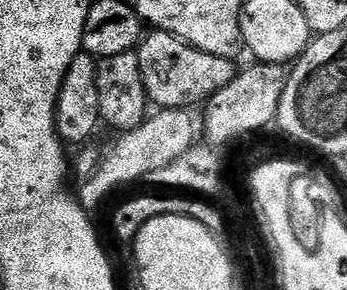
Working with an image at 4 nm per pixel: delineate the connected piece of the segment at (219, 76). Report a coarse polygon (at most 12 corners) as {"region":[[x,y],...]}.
{"region":[[146,32],[135,52],[157,109],[200,106],[237,78],[234,58]]}

